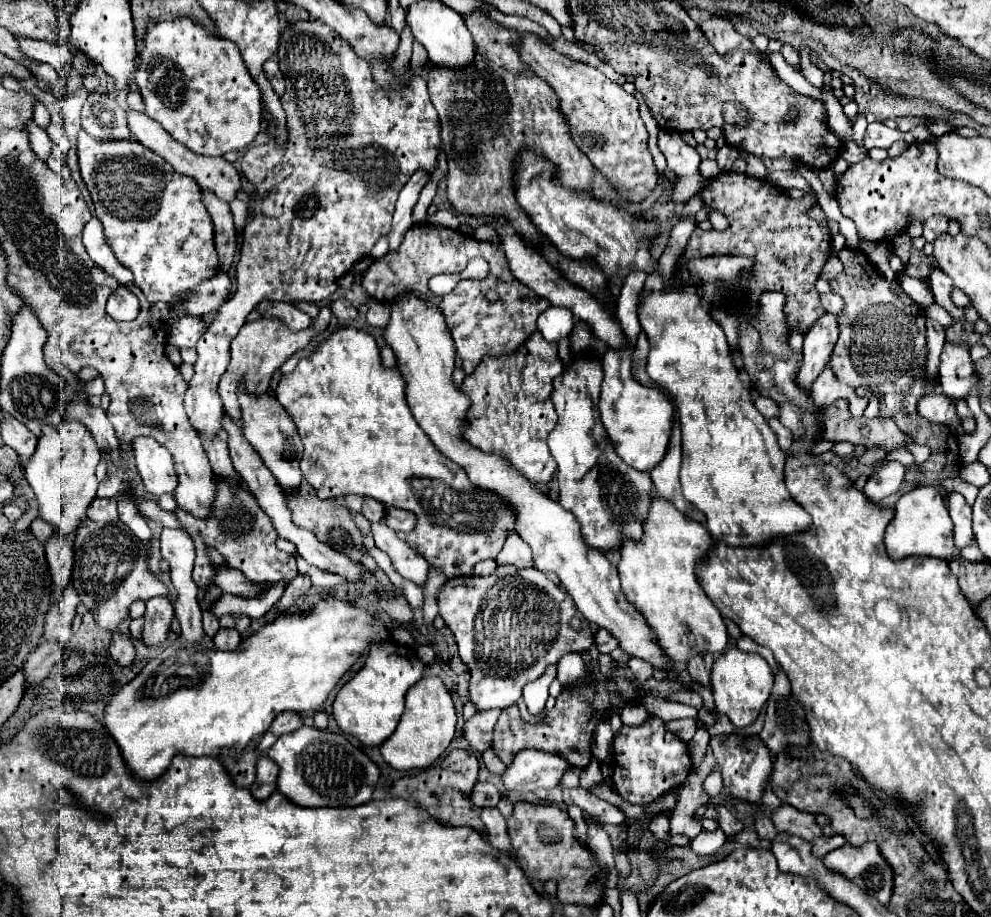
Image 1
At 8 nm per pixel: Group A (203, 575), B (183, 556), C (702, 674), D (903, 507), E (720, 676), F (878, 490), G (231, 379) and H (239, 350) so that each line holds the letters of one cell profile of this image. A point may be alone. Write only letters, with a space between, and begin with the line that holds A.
A
B
C
D
E
F
G H

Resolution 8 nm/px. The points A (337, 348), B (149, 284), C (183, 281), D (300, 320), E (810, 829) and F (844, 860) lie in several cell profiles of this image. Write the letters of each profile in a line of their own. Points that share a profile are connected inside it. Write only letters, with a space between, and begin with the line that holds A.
A
B C
D
E
F

